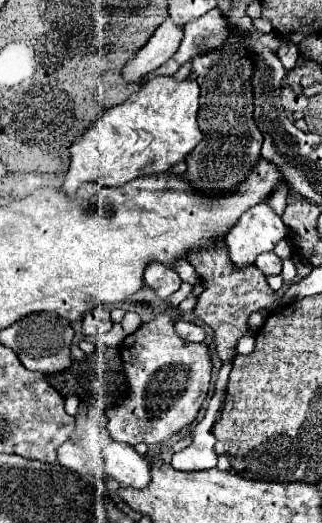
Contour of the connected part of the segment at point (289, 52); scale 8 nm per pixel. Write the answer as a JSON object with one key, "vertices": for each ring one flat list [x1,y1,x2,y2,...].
{"vertices":[[285,41,279,47,277,56,280,58,285,70,290,71,295,68,299,59,298,47,292,42]]}

